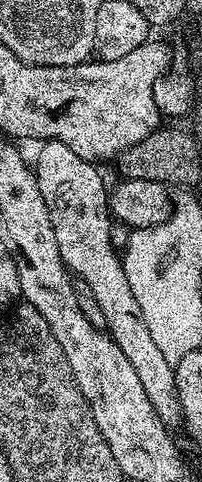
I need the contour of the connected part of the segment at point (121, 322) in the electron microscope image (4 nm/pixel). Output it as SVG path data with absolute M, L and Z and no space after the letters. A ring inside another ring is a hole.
M45 141L41 146L44 147L34 161L34 173L42 200L46 200L46 212L50 212L50 224L54 224L54 236L64 265L75 277L90 284L94 300L98 300L106 315L106 333L122 348L134 372L138 372L138 380L142 380L142 388L146 388L146 396L150 396L150 404L154 404L154 412L158 412L162 424L179 427L182 419L173 363L168 362L158 344L154 344L142 307L134 300L134 292L130 292L130 280L126 280L121 255L112 247L114 219L109 213L109 187L104 187L104 178L96 171L99 169L82 160L82 156L74 156L66 144Z

